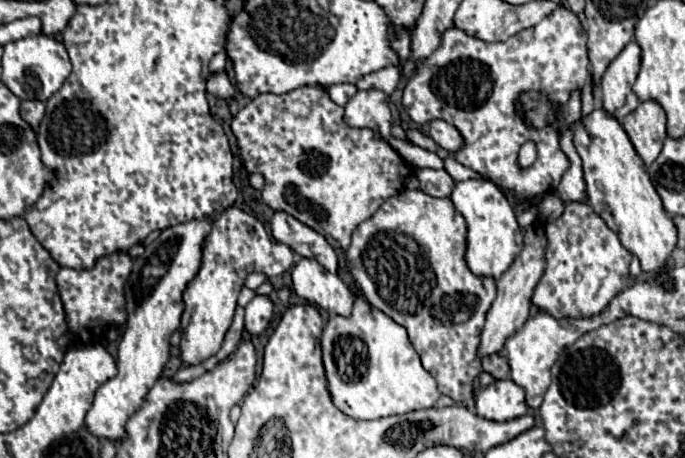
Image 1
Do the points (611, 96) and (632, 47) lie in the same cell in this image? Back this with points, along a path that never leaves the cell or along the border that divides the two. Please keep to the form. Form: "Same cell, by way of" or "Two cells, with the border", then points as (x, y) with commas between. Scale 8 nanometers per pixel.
Same cell, by way of (616, 95), (619, 69)

